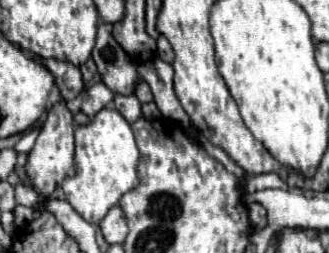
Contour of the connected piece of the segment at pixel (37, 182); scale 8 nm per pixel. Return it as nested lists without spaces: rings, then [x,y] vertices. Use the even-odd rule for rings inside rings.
[[[54,103],[50,107],[48,117],[36,139],[36,145],[28,155],[26,173],[32,181],[32,187],[42,195],[42,199],[48,199],[56,185],[60,185],[64,177],[74,173],[74,119],[64,103]]]

